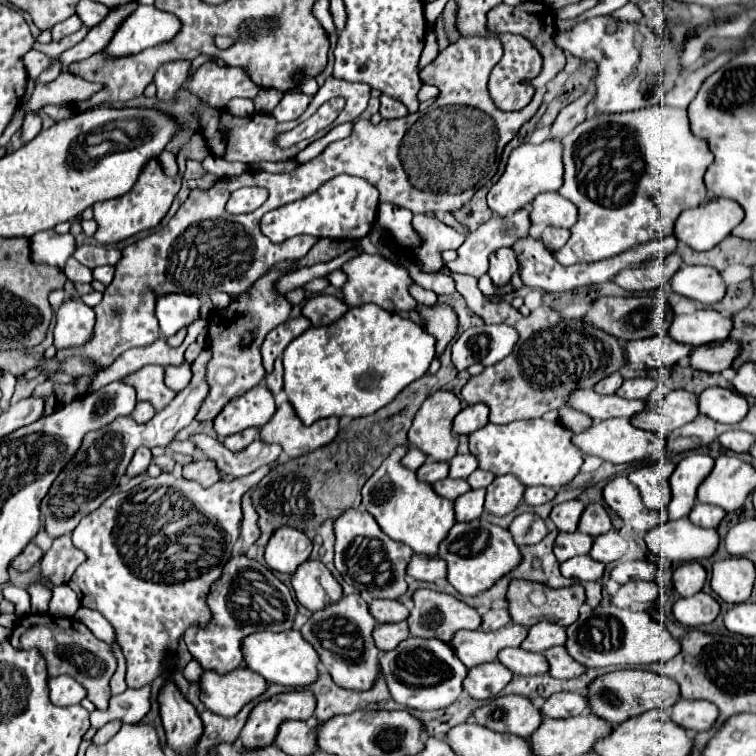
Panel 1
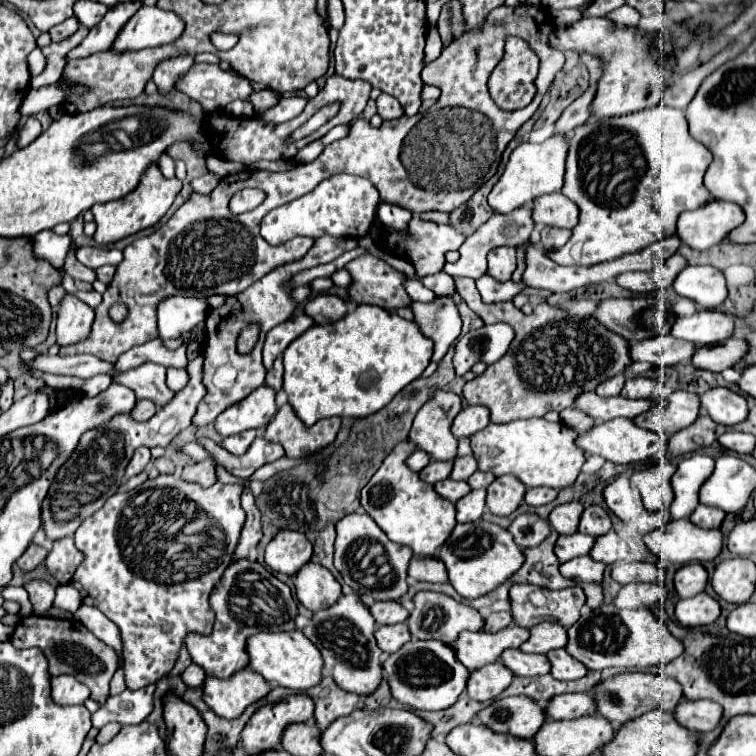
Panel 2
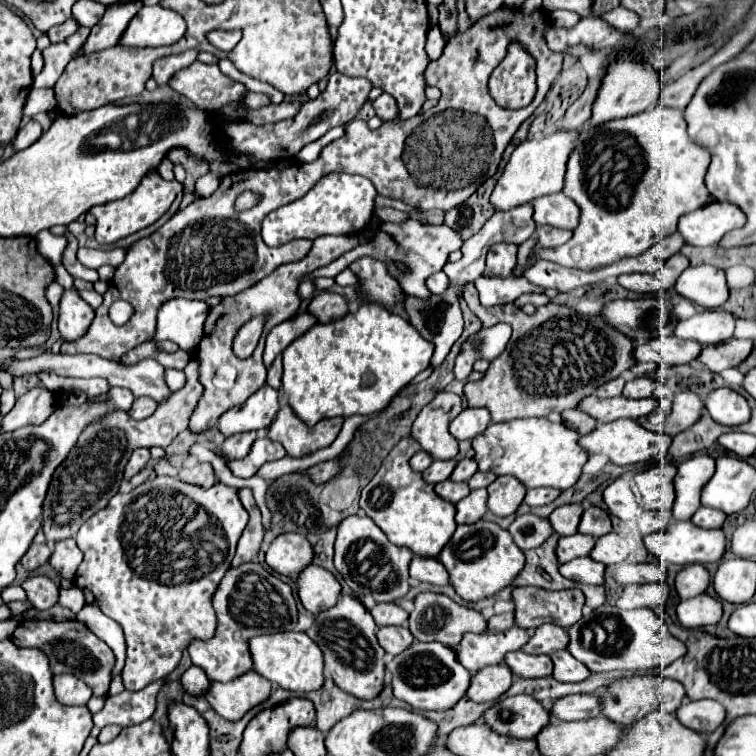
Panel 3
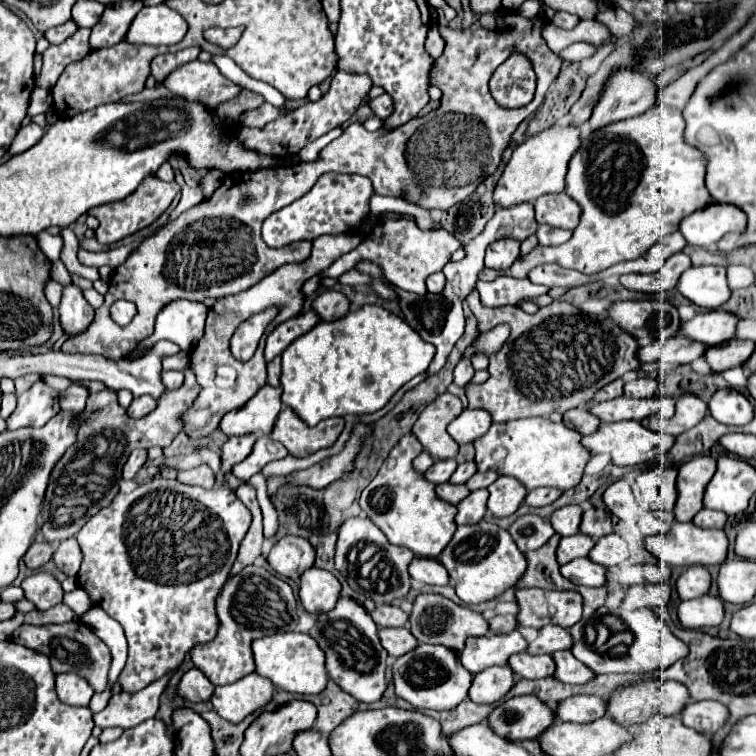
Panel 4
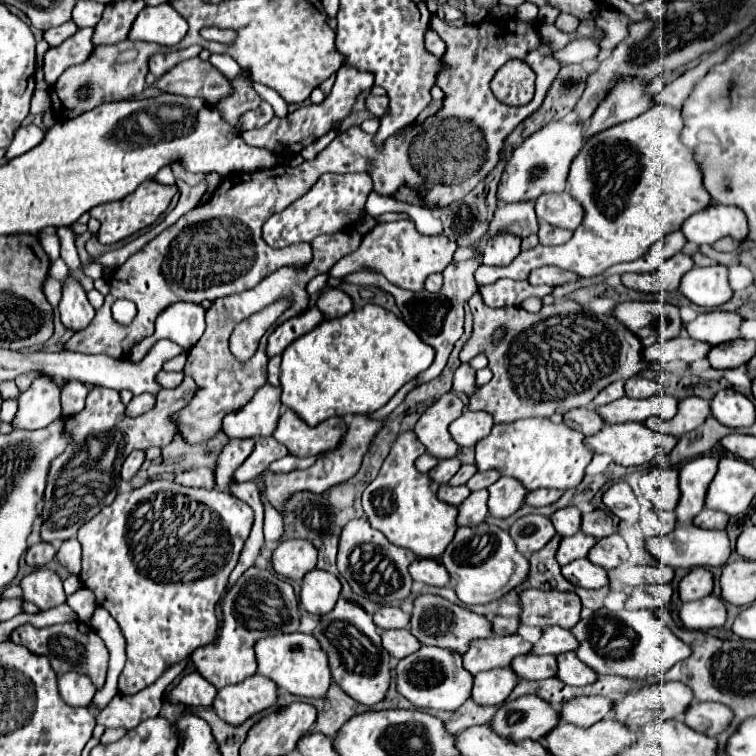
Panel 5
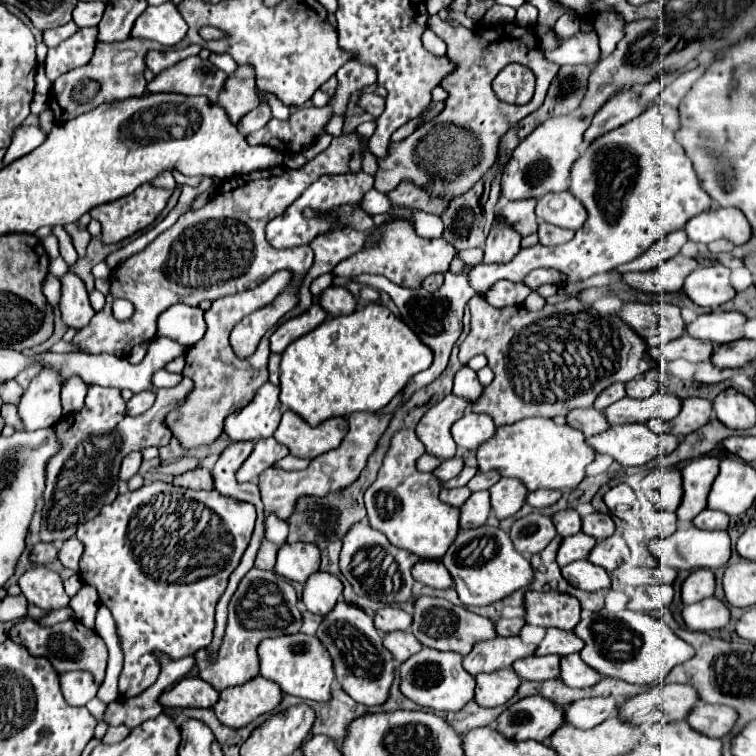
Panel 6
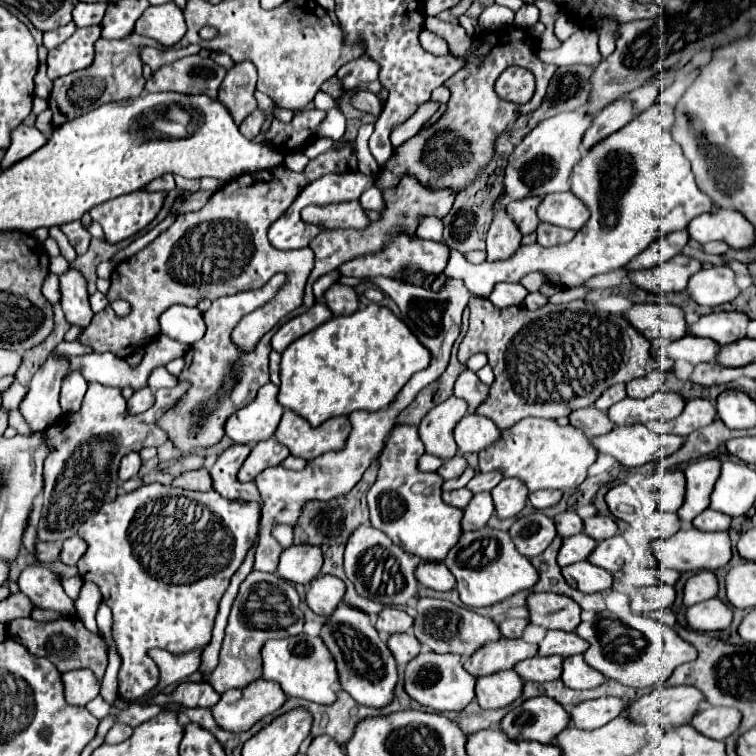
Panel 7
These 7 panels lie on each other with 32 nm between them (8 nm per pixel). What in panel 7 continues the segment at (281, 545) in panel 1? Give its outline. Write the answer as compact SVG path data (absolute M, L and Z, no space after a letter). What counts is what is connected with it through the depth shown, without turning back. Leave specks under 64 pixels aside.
M294 544L280 554L278 574L296 584L308 584L322 568L322 550L318 546Z

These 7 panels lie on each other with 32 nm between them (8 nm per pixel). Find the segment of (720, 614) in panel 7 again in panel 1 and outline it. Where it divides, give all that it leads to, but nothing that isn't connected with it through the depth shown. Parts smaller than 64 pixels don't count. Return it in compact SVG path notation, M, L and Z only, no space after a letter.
M698 592L690 598L680 598L672 606L674 618L688 628L696 628L702 624L710 624L720 612L720 604L704 592Z

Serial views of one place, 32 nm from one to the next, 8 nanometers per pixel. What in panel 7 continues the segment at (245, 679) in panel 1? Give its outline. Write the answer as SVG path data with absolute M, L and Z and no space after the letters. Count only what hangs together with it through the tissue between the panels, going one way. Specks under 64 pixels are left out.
M254 680L248 688L232 688L220 696L220 702L212 706L212 714L220 728L242 732L248 730L262 716L272 714L284 704L286 696L276 682Z

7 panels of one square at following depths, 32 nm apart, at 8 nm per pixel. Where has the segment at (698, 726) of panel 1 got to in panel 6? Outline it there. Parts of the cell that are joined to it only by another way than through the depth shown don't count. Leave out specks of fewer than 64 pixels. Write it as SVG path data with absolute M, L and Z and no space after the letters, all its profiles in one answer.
M698 702L696 708L688 714L686 722L696 732L702 732L710 738L722 738L724 734L728 734L732 730L736 718L738 718L738 714L728 706Z

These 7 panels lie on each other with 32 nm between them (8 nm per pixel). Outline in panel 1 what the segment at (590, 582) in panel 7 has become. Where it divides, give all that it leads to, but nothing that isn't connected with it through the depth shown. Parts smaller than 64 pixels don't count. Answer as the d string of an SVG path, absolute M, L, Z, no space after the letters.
M576 556L572 560L566 560L560 564L560 572L566 578L574 580L600 580L604 572L604 564L592 560L590 556Z

